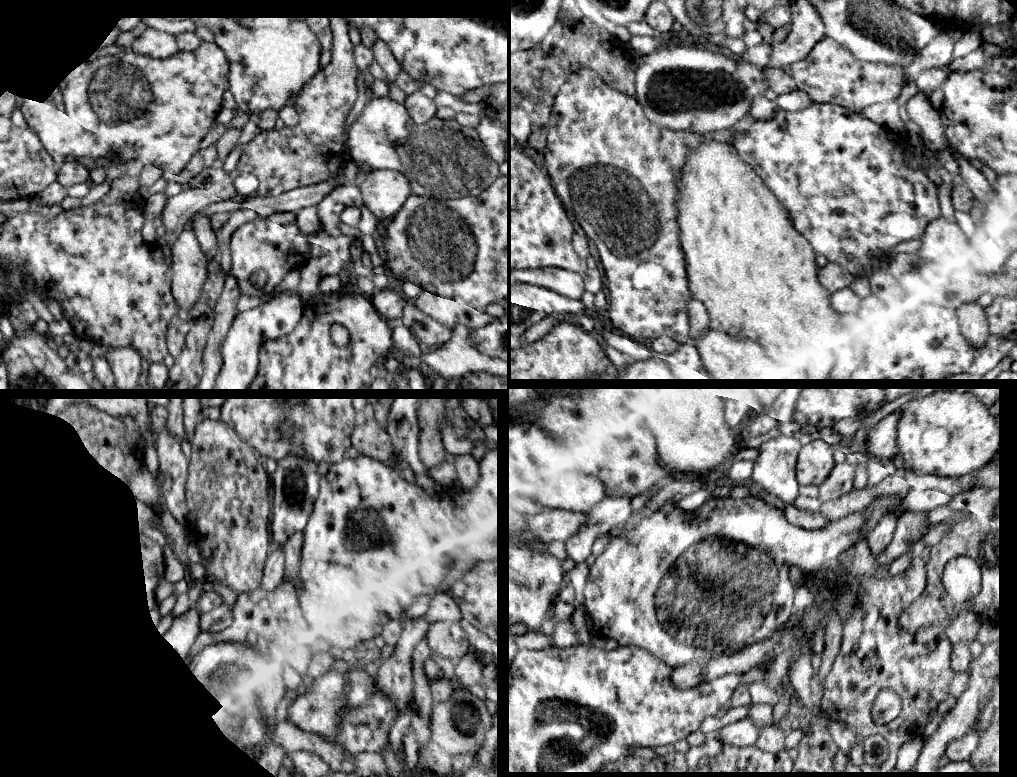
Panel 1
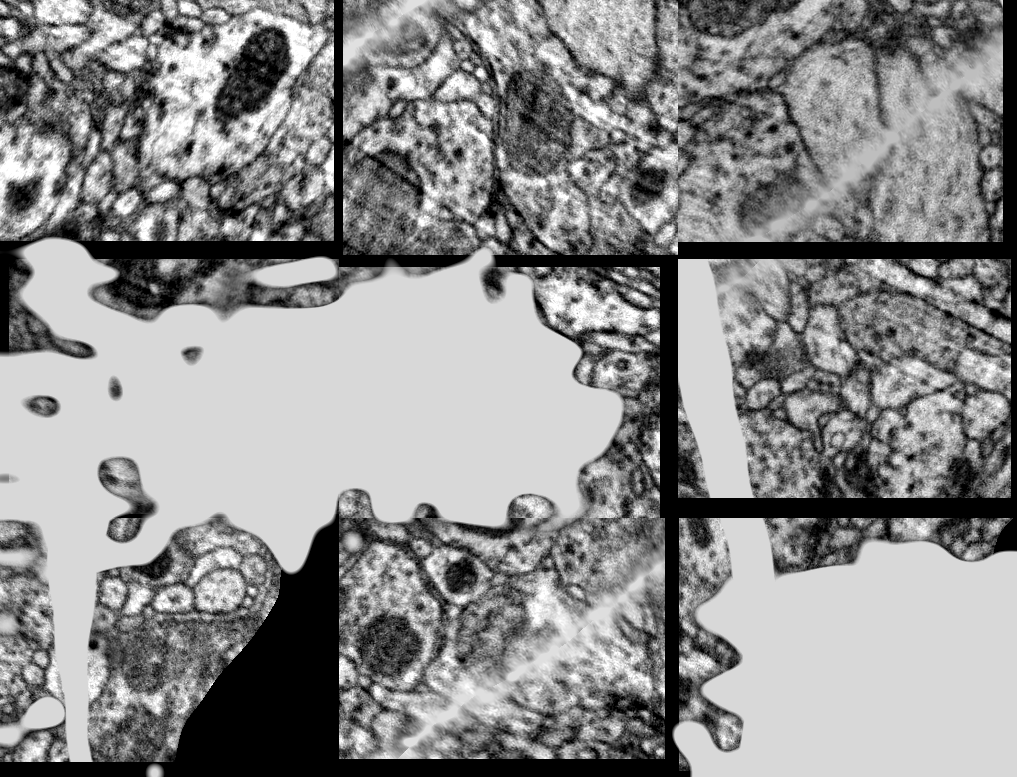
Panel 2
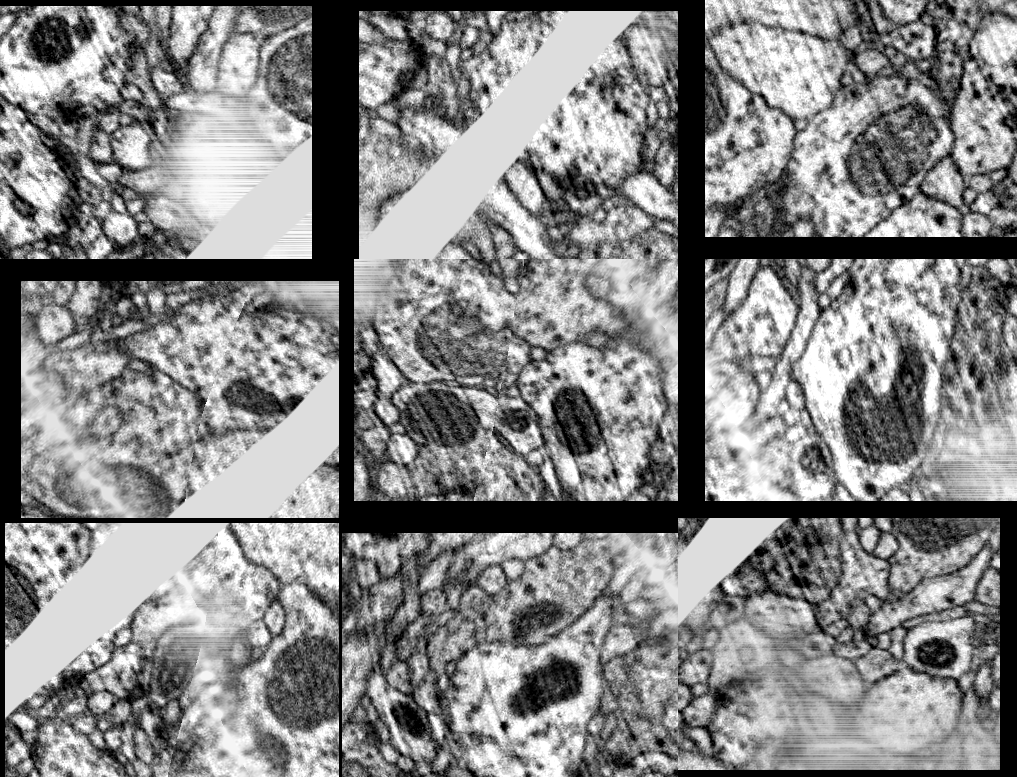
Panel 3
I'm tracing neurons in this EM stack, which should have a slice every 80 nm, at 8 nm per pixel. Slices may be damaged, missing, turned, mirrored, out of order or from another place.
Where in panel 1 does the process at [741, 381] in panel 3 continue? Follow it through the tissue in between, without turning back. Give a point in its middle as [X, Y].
[447, 639]

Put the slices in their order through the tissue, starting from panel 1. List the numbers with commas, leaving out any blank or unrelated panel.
1, 2, 3

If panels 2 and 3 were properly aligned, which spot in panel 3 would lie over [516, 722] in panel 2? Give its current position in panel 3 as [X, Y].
[365, 328]

